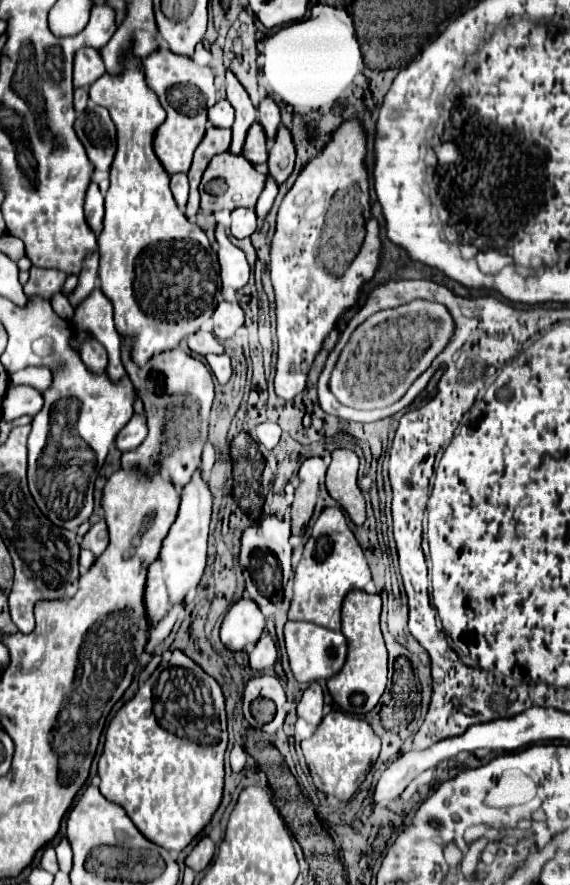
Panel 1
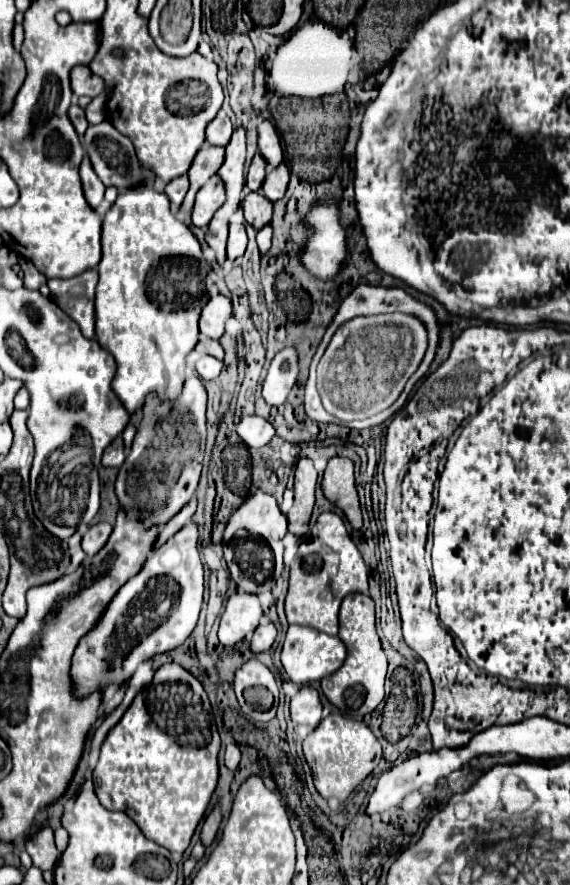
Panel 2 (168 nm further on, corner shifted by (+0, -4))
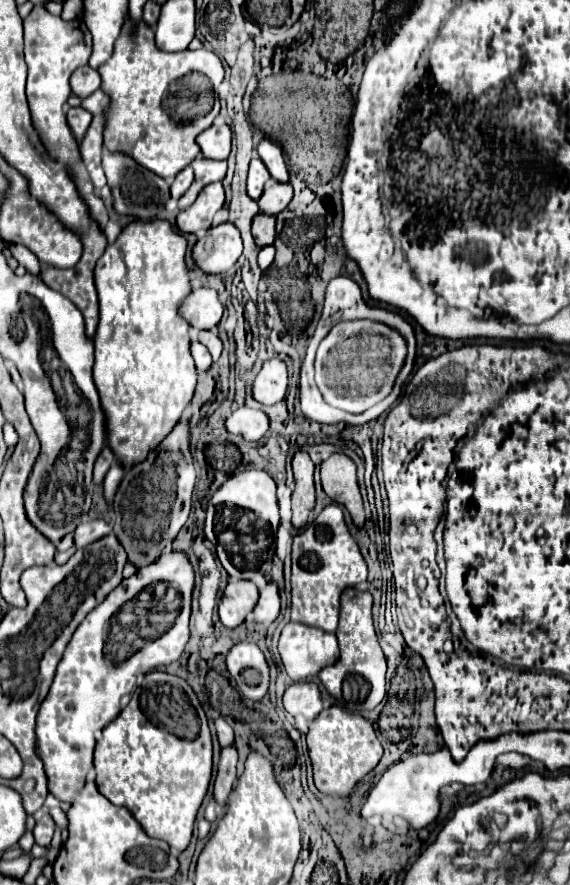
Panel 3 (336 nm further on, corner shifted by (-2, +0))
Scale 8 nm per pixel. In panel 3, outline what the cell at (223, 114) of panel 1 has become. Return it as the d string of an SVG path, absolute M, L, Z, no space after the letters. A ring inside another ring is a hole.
M216 120L208 130L204 130L196 138L200 152L204 158L210 160L226 160L230 154L230 142L232 142L232 130L224 120Z

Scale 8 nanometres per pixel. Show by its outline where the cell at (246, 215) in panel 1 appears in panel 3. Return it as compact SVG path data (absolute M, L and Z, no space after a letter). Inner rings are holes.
M232 222L212 226L192 248L194 264L206 274L228 272L242 254L242 238Z

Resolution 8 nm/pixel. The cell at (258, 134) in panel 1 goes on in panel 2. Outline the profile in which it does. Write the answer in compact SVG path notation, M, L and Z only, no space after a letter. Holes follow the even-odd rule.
M256 152L254 154L254 158L252 158L252 162L250 162L250 168L248 168L248 176L246 176L246 186L250 188L250 190L258 190L260 186L262 186L262 182L264 182L264 176L266 176L266 160Z

